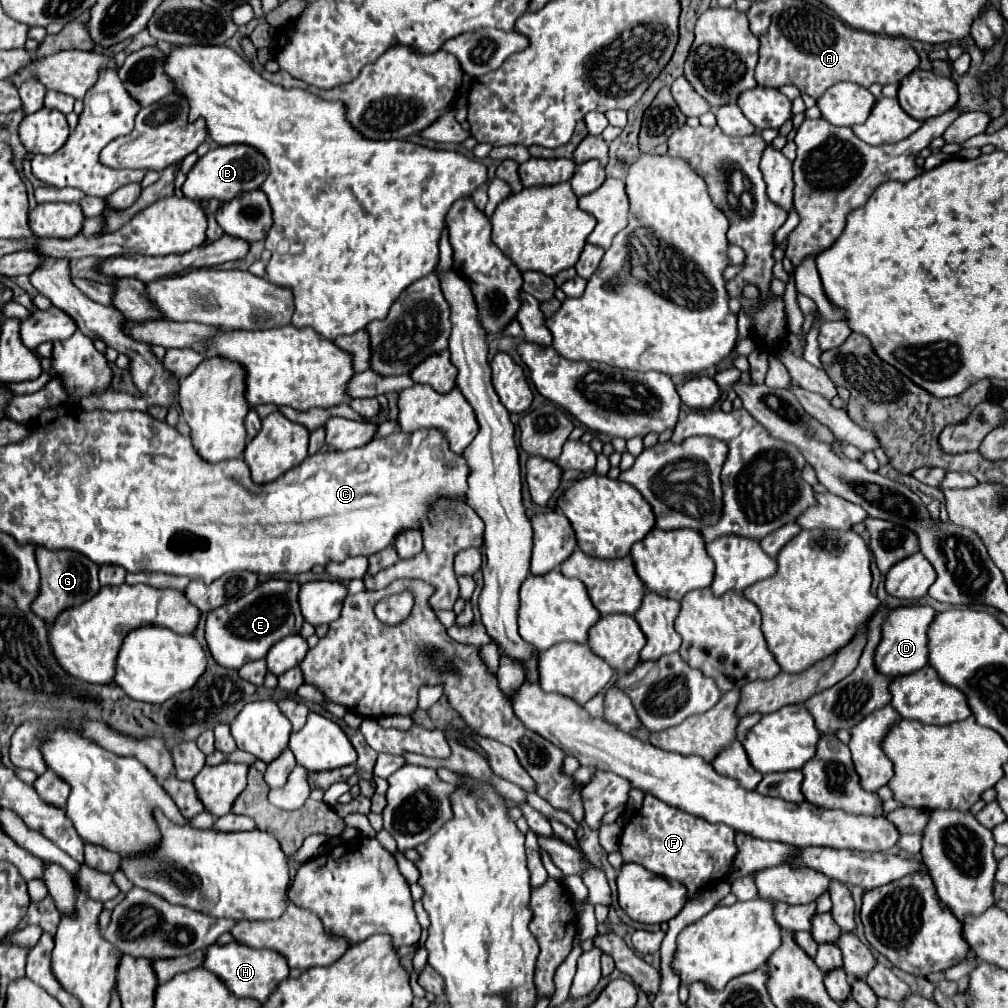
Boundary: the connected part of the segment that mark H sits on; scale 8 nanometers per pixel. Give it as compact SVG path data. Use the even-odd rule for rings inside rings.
M231 941L227 945L213 943L213 947L209 947L205 951L205 961L201 967L211 971L213 975L217 975L237 997L251 997L251 999L257 999L259 1003L265 1003L267 997L271 995L271 991L277 987L275 983L283 981L289 975L287 961L277 951L253 949L253 947L247 947L237 941Z

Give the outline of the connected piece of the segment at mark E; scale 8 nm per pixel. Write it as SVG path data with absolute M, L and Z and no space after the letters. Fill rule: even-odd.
M269 579L257 585L249 595L227 603L207 615L205 639L213 659L227 669L239 669L247 661L257 661L267 655L267 651L287 635L299 633L303 617L297 603L299 583L285 579Z

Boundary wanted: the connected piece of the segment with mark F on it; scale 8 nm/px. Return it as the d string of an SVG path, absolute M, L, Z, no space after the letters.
M647 793L639 813L623 827L619 849L625 861L637 863L633 857L639 857L639 865L651 873L683 883L687 887L687 899L691 899L691 895L711 885L717 877L729 877L731 859L735 859L735 829L727 825L715 827Z

